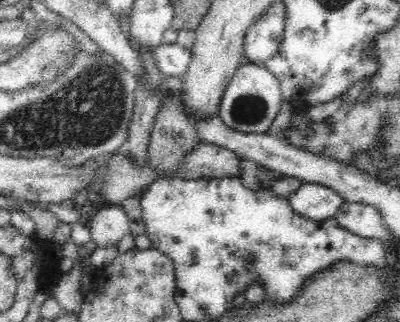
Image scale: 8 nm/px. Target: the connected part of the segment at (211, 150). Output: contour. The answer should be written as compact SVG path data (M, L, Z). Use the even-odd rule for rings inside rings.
M203 140L182 161L180 174L175 177L182 177L183 179L240 179L242 175L241 158L229 149Z

